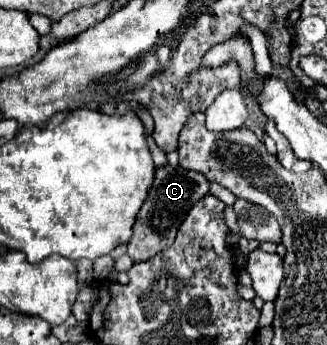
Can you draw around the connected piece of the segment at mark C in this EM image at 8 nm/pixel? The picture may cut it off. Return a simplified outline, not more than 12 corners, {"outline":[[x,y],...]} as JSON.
{"outline":[[157,166],[133,226],[129,256],[167,250],[187,210],[205,194],[203,174]]}

